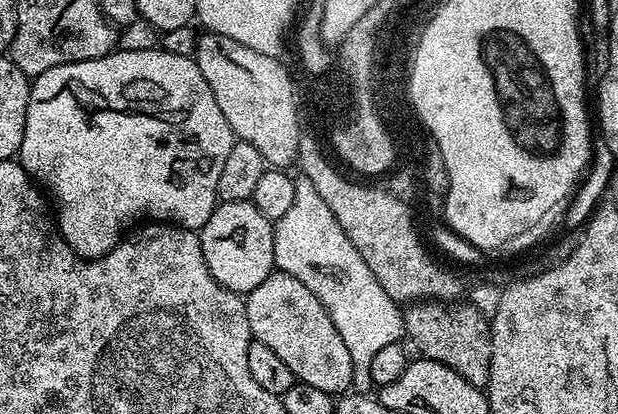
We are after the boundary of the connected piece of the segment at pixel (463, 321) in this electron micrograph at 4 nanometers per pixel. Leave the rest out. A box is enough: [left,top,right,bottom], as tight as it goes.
[404,302,491,389]

